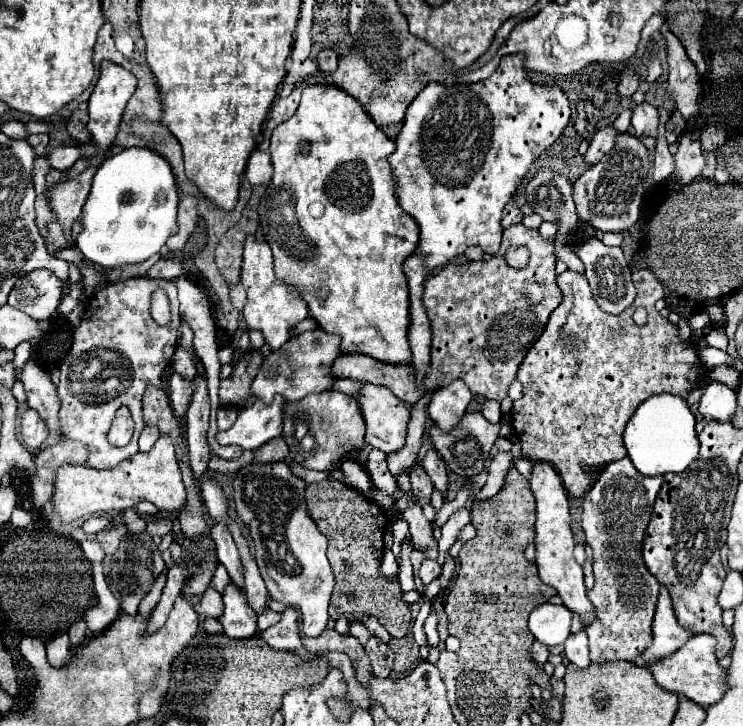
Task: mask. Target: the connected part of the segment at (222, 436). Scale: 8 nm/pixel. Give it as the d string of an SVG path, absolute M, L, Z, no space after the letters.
M275 395L271 405L257 399L253 405L245 407L235 425L229 431L217 433L221 445L239 445L243 449L257 449L273 437L279 437L285 421L285 397Z

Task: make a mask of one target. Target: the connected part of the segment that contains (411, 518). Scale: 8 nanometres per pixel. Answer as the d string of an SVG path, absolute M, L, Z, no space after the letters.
M411 505L401 513L401 517L409 523L411 531L411 541L417 551L421 551L427 557L437 557L437 541L433 537L433 527L431 523L423 517L421 505Z

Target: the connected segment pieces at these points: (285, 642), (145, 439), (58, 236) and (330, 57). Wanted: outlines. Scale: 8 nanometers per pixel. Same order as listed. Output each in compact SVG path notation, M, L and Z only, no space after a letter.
M287 607L281 613L281 621L277 625L261 631L261 639L265 639L269 643L269 647L273 647L273 649L289 649L309 661L309 659L313 659L313 655L309 651L305 651L301 645L297 619L299 619L297 611L293 607Z
M145 427L145 429L141 431L138 440L139 452L149 451L151 447L155 445L157 437L159 437L159 429L157 429L157 427Z
M57 219L49 225L49 237L45 237L45 242L49 252L67 247L67 239L63 237L63 231L61 231L61 225L57 223Z
M321 51L317 55L317 63L319 63L319 69L321 71L333 73L337 69L337 55L333 51Z

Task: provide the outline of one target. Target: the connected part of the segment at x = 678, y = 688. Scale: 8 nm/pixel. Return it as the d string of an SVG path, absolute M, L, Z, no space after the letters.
M693 635L681 649L677 649L677 653L673 653L669 659L661 659L651 667L651 673L657 681L657 685L661 685L663 689L677 693L677 695L685 695L691 701L709 707L713 703L717 703L727 691L727 671L719 665L719 659L715 657L713 651L713 637L711 635Z

